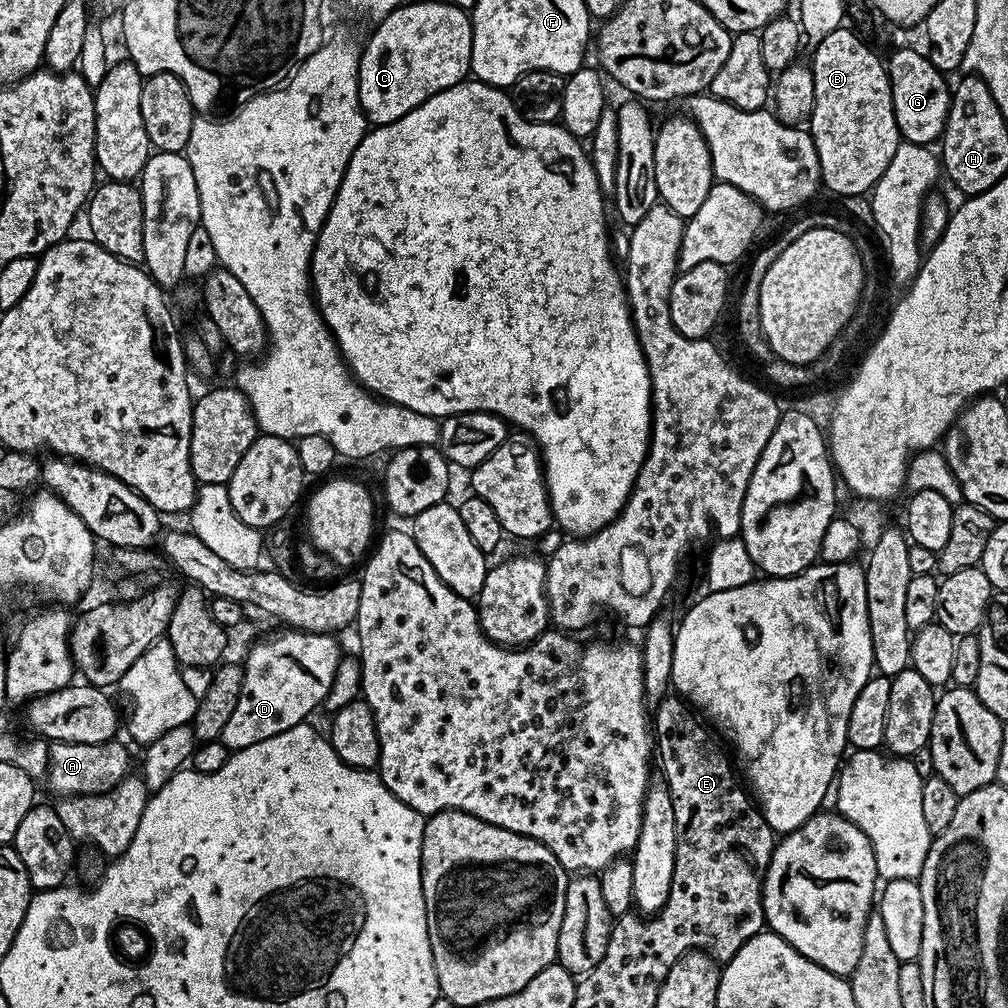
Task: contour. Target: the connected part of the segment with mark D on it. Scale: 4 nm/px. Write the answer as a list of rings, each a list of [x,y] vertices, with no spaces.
[[[280,631],[284,632],[254,645],[242,660],[242,694],[238,694],[238,706],[234,706],[230,722],[222,726],[219,739],[228,750],[249,748],[262,738],[274,738],[274,734],[282,734],[290,726],[305,723],[308,715],[327,701],[342,657],[337,637],[326,632]]]

